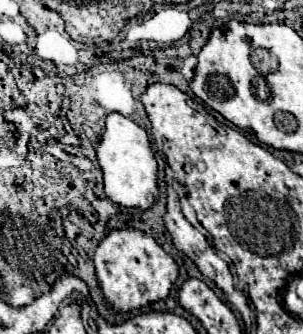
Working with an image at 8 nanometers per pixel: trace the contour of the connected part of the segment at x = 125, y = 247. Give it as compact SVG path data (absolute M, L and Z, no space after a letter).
M112 229L98 245L94 255L96 273L100 279L100 287L108 303L114 307L114 311L130 311L140 309L146 303L164 299L176 277L178 277L178 263L170 253L166 253L154 237L140 229Z

